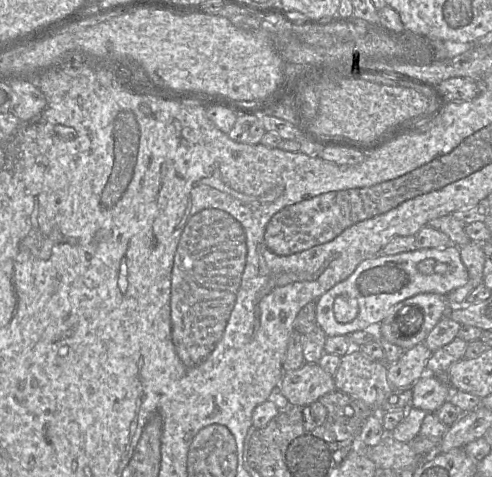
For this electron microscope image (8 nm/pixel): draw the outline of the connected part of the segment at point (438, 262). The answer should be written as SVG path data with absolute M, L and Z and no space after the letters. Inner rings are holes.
M449 244L444 248L425 248L414 251L402 252L394 255L379 254L362 261L356 270L344 281L336 284L330 290L321 295L316 301L316 323L324 330L328 337L338 335L350 335L360 330L376 330L387 316L389 310L397 303L419 293L436 293L447 296L453 290L462 287L469 280L467 268L462 262L459 247ZM420 261L427 261L428 274L418 271L416 266ZM339 297L355 299L359 306L357 317L348 323L340 323L336 320L333 306Z

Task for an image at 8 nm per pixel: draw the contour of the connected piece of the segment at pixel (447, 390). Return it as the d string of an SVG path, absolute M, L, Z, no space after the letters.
M426 373L413 386L411 406L426 412L436 411L448 401L452 388L439 377Z

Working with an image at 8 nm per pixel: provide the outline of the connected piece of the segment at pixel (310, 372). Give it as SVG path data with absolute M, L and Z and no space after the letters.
M305 363L300 368L284 372L279 383L290 405L307 406L336 390L334 376L318 363Z

